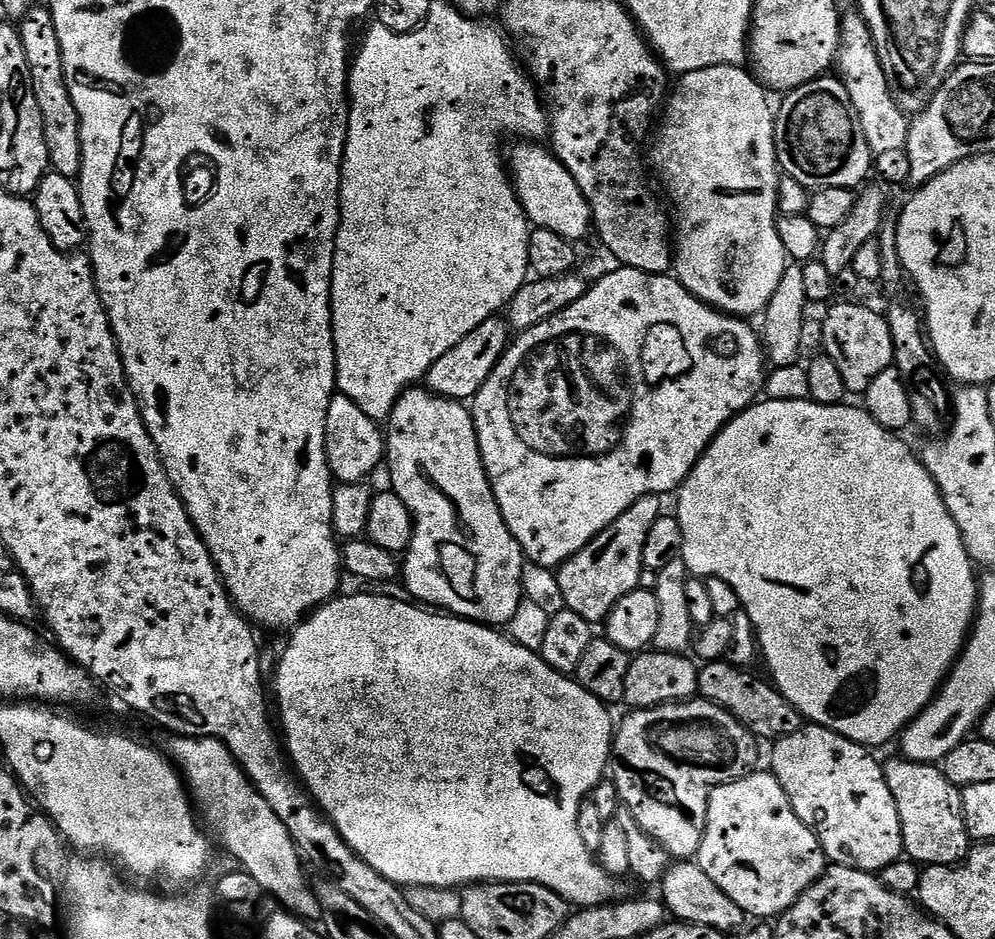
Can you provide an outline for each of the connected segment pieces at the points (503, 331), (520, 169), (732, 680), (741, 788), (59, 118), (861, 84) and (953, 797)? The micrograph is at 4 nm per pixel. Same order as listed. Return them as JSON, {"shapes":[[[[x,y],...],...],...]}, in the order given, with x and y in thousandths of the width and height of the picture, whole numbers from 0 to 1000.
{"shapes":[[[[502,335],[484,343],[480,351],[472,351],[472,356],[468,356],[468,360],[464,360],[464,364],[456,368],[456,373],[448,373],[448,377],[444,377],[444,381],[440,381],[436,390],[432,390],[428,401],[430,416],[437,422],[446,422],[450,426],[473,427],[484,415],[488,403],[492,403],[498,387],[511,374],[513,365],[511,354],[513,355],[513,346],[510,340]]],[[[523,153],[516,160],[515,170],[513,166],[513,191],[519,209],[523,212],[528,230],[538,242],[557,245],[557,249],[565,253],[583,258],[590,247],[596,246],[595,225],[585,202],[581,202],[581,194],[577,194],[567,174],[548,158],[542,158],[539,153]]],[[[712,705],[702,715],[702,738],[707,744],[731,756],[757,785],[779,790],[806,774],[806,764],[771,723],[755,720],[755,715],[729,705]]],[[[753,821],[741,831],[716,840],[712,848],[712,865],[708,868],[704,904],[699,906],[697,916],[710,935],[714,935],[714,939],[718,939],[718,944],[722,944],[722,948],[730,952],[745,972],[780,978],[821,936],[822,900],[819,888],[798,867],[791,846],[775,821],[760,821]]],[[[34,6],[19,22],[22,53],[26,53],[26,66],[30,70],[30,87],[34,92],[34,104],[38,104],[38,117],[42,117],[42,134],[46,147],[48,174],[51,182],[76,192],[82,177],[82,147],[78,117],[70,104],[66,92],[66,79],[62,70],[62,49],[58,45],[58,32],[54,32],[54,19],[47,6]]],[[[849,12],[844,23],[844,53],[842,56],[842,84],[850,92],[850,100],[854,100],[854,109],[858,109],[858,117],[862,121],[862,130],[866,130],[866,143],[870,143],[870,151],[878,167],[879,186],[893,192],[896,196],[910,195],[913,192],[913,133],[914,125],[901,111],[894,92],[890,87],[890,79],[886,68],[882,66],[882,53],[878,49],[878,40],[874,36],[871,23],[863,12]]],[[[902,807],[887,815],[888,832],[903,863],[908,911],[925,922],[964,920],[974,906],[975,891],[965,866],[963,840],[950,829],[941,814]]]]}

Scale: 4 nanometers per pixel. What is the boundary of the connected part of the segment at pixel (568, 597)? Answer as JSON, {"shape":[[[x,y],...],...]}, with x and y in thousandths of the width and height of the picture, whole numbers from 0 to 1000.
{"shape":[[[646,528],[644,532],[639,532],[637,539],[627,544],[614,560],[602,567],[593,578],[585,581],[585,586],[581,586],[569,600],[563,602],[558,612],[570,651],[589,658],[592,665],[599,667],[610,657],[611,651],[622,639],[629,637],[629,633],[644,625],[643,612],[648,612],[649,609],[645,599],[645,581],[649,581],[649,569],[653,569],[653,560],[657,560],[657,556],[665,548],[663,536],[665,532],[661,528]]]}

